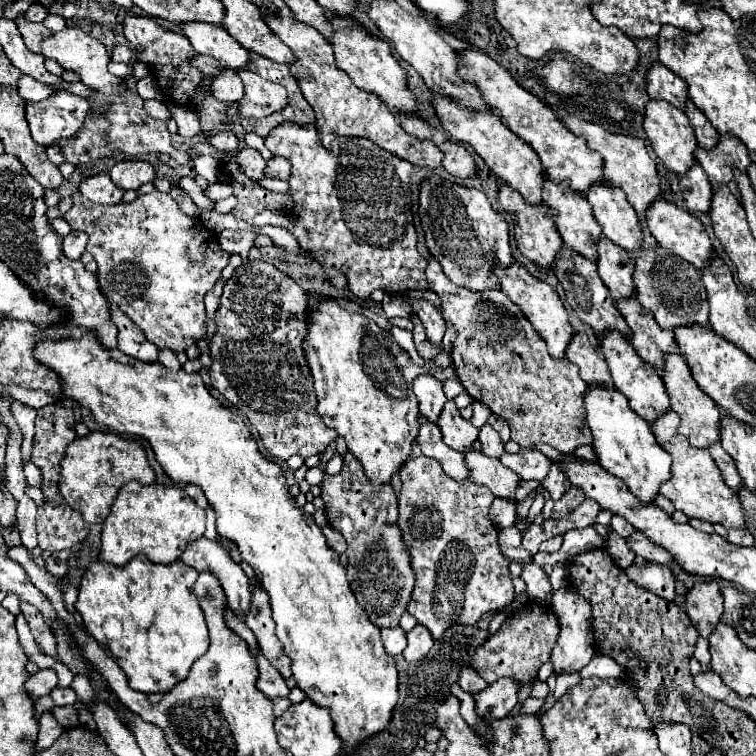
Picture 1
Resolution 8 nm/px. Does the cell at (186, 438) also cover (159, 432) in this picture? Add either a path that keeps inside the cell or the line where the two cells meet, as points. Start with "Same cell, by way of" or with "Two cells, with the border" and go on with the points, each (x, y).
Same cell, by way of (172, 439)

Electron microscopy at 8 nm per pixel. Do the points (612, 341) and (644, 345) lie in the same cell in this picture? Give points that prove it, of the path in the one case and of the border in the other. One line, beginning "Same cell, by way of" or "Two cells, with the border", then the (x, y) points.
Two cells, with the border (628, 337), (635, 352), (647, 364), (651, 364), (651, 366), (658, 369), (659, 372)

